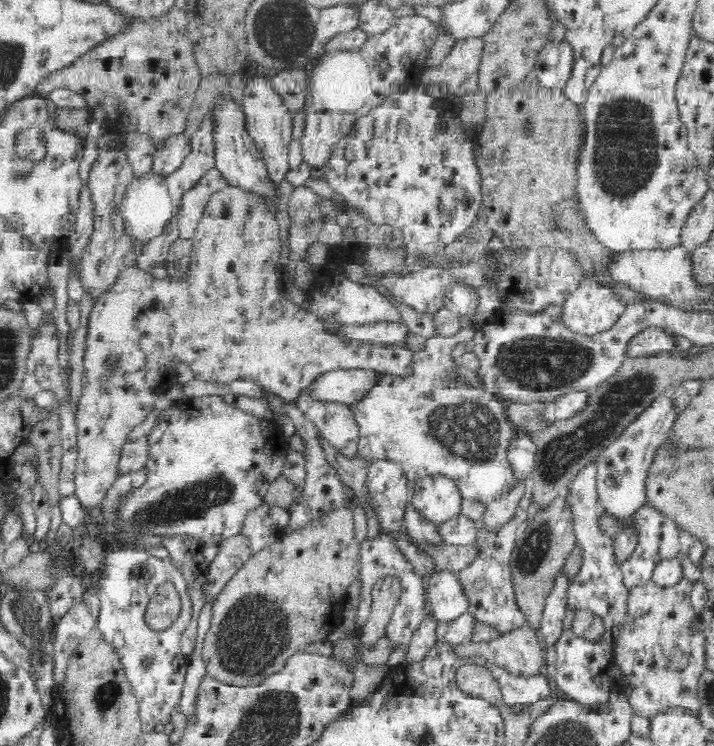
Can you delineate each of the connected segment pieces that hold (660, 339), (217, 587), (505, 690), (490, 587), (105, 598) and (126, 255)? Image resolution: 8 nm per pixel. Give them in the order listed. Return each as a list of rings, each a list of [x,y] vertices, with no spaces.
[[[650,326],[628,342],[626,355],[628,358],[656,357],[671,354],[679,346],[680,342],[668,335],[663,328]]]
[[[240,533],[219,544],[217,557],[208,567],[202,588],[205,602],[213,602],[226,582],[251,558],[253,554],[249,546],[248,538]]]
[[[487,662],[486,666],[497,678],[504,704],[510,706],[514,713],[525,712],[534,702],[550,696],[550,684],[547,677],[540,674],[536,676],[514,675],[494,662]]]
[[[528,491],[518,503],[511,520],[498,530],[486,531],[486,529],[479,527],[476,542],[479,546],[478,556],[472,564],[456,572],[469,600],[467,610],[475,616],[476,621],[498,630],[500,634],[518,629],[526,622],[525,614],[519,609],[515,597],[510,558],[520,529],[535,510],[531,494]]]
[[[114,547],[106,554],[104,568],[95,579],[97,596],[101,602],[97,616],[97,628],[109,642],[125,670],[128,682],[132,685],[139,702],[141,730],[156,728],[167,719],[180,702],[186,676],[188,653],[181,647],[181,636],[191,622],[192,601],[190,595],[180,594],[181,611],[176,622],[164,632],[151,630],[144,620],[150,588],[156,582],[154,576],[162,576],[162,568],[152,568],[152,562],[160,564],[161,559],[152,557],[148,551],[130,547]]]
[[[106,150],[99,152],[98,160],[92,165],[88,187],[94,203],[94,232],[85,253],[77,260],[79,274],[85,292],[92,296],[92,303],[98,294],[106,292],[118,278],[118,274],[126,266],[136,263],[137,255],[141,254],[144,241],[132,239],[125,231],[119,206],[126,187],[136,178],[133,168],[123,150]]]

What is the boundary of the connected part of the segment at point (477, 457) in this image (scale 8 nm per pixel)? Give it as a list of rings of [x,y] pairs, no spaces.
[[[466,327],[453,337],[438,334],[436,338],[430,338],[423,349],[413,353],[413,376],[400,377],[386,373],[362,402],[356,402],[349,408],[359,427],[357,454],[362,458],[372,462],[397,462],[408,481],[418,482],[434,475],[450,478],[459,489],[461,498],[472,498],[489,506],[514,490],[514,486],[521,480],[518,480],[507,459],[507,450],[515,434],[503,414],[503,405],[499,400],[494,400],[494,395],[466,385],[455,373],[458,361],[453,359],[451,353],[456,344],[473,340],[475,331]]]

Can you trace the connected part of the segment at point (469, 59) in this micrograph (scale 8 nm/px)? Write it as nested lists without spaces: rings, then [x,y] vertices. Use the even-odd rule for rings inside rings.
[[[468,37],[457,39],[453,44],[452,50],[449,50],[448,56],[440,63],[439,67],[430,69],[424,67],[424,70],[429,71],[429,80],[434,86],[444,86],[447,92],[454,96],[464,96],[471,90],[477,90],[478,72],[482,60],[482,37]]]

